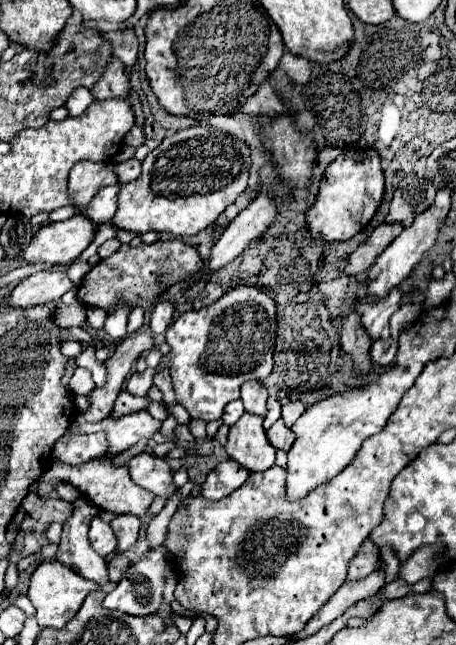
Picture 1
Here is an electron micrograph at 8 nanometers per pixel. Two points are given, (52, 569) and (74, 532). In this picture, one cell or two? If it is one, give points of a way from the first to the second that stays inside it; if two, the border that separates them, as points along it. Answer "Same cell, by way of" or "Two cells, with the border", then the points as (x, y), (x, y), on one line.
Two cells, with the border (56, 559), (59, 562), (65, 563), (65, 566), (75, 570), (83, 578), (88, 578), (101, 584), (106, 584), (110, 581)

